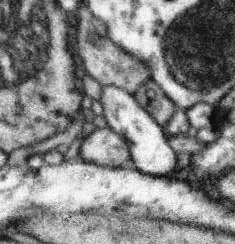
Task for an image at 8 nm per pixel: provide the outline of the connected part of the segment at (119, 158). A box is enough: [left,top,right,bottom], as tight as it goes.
[79,127,132,168]

